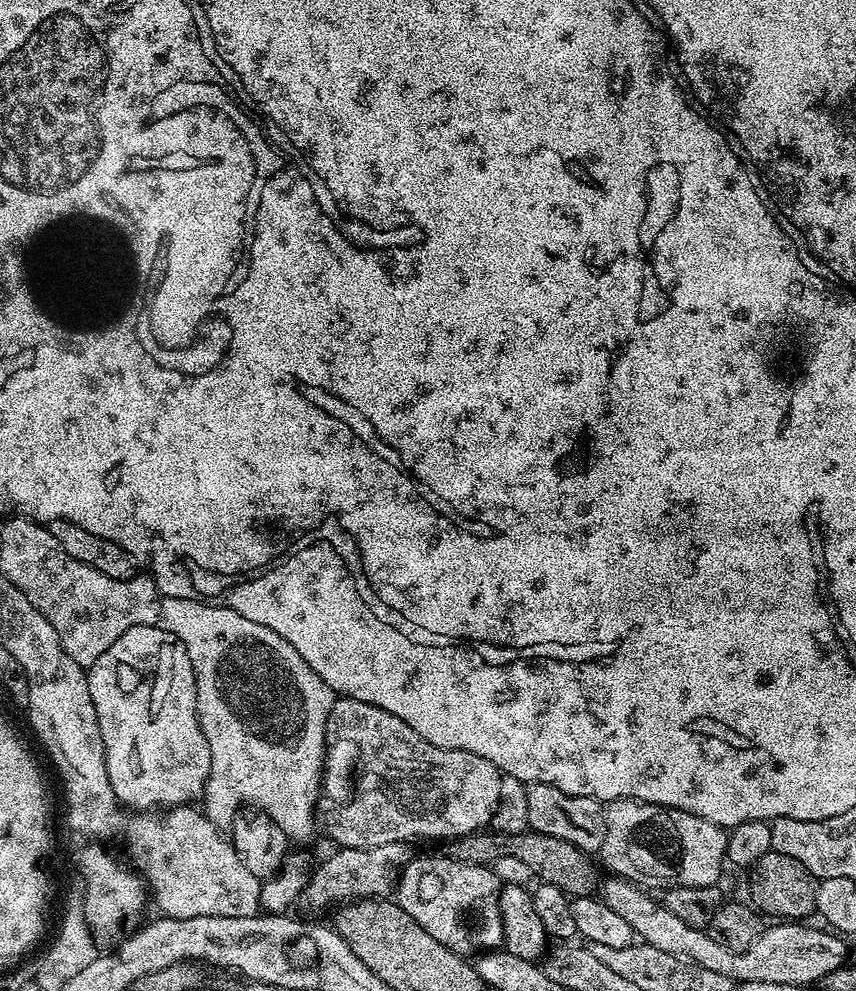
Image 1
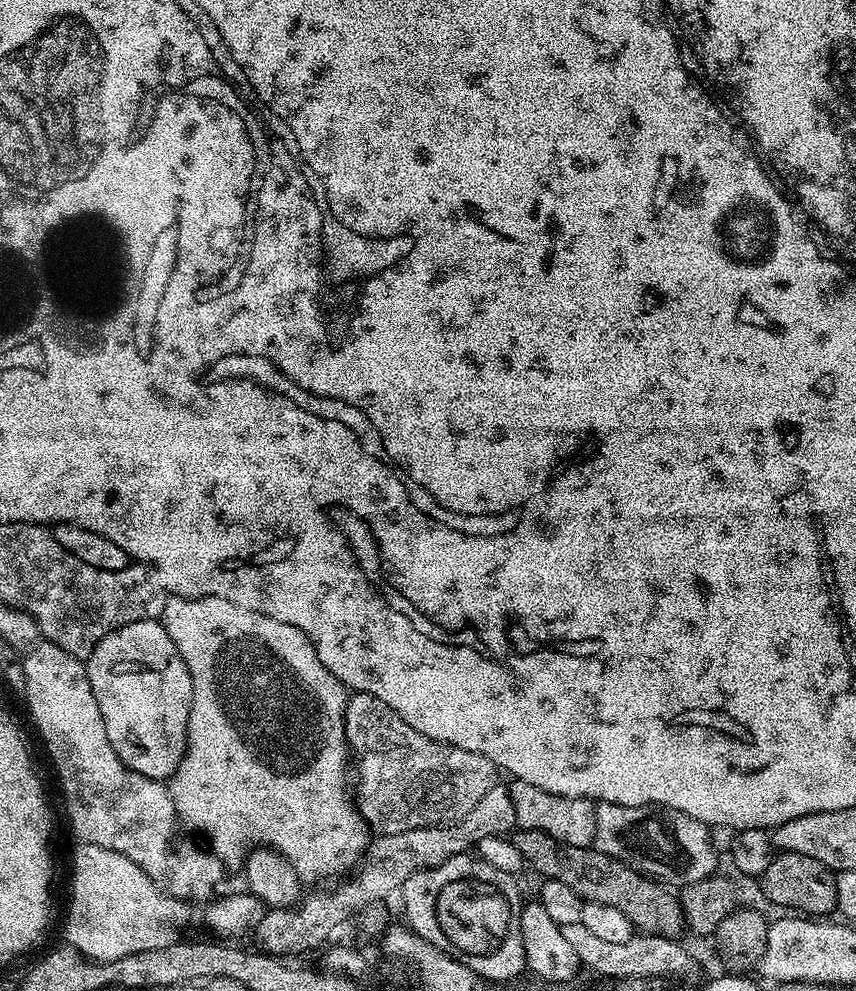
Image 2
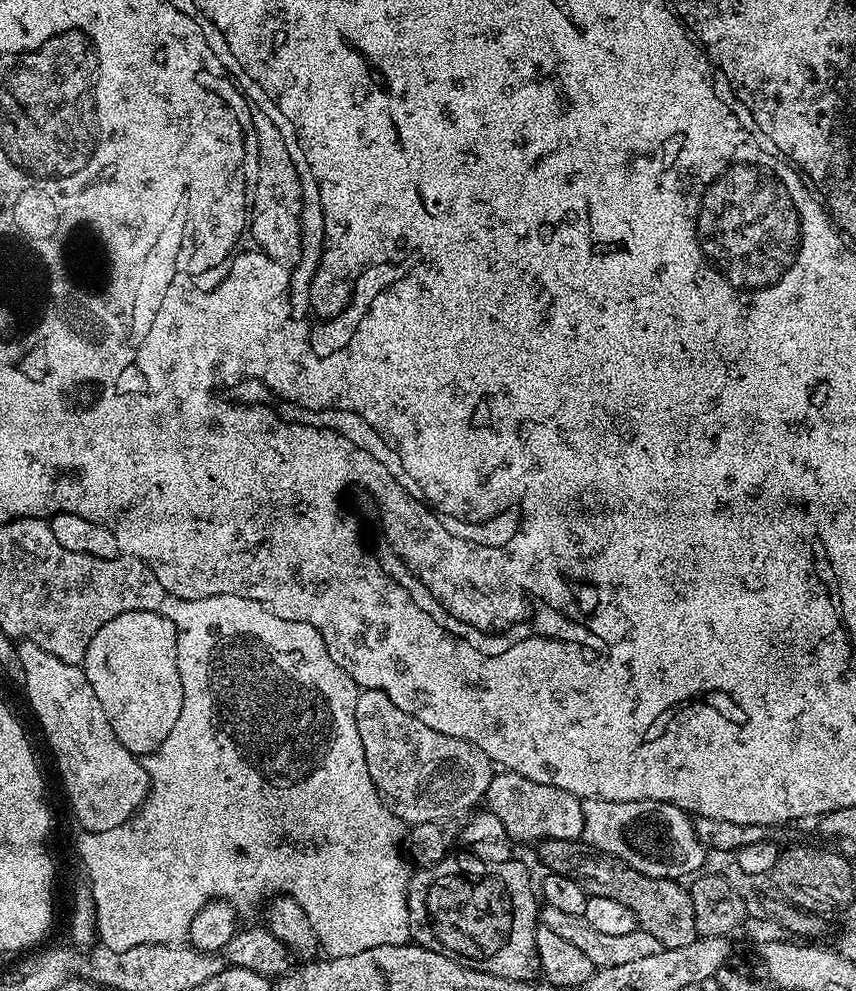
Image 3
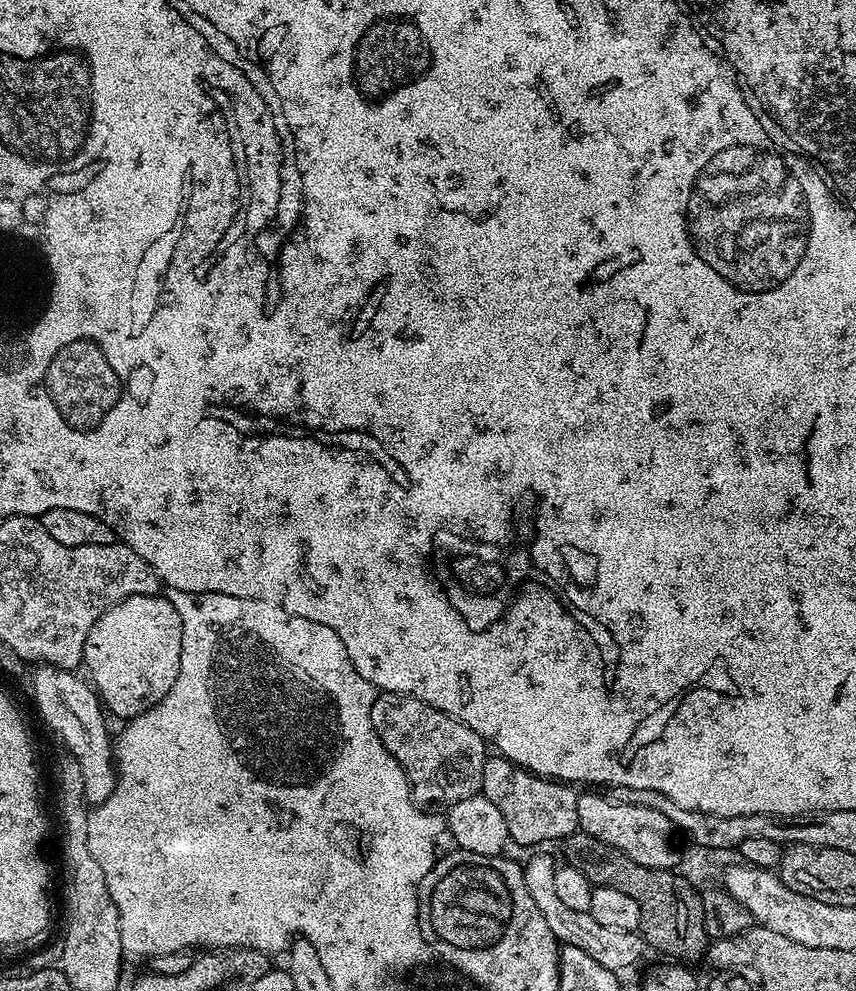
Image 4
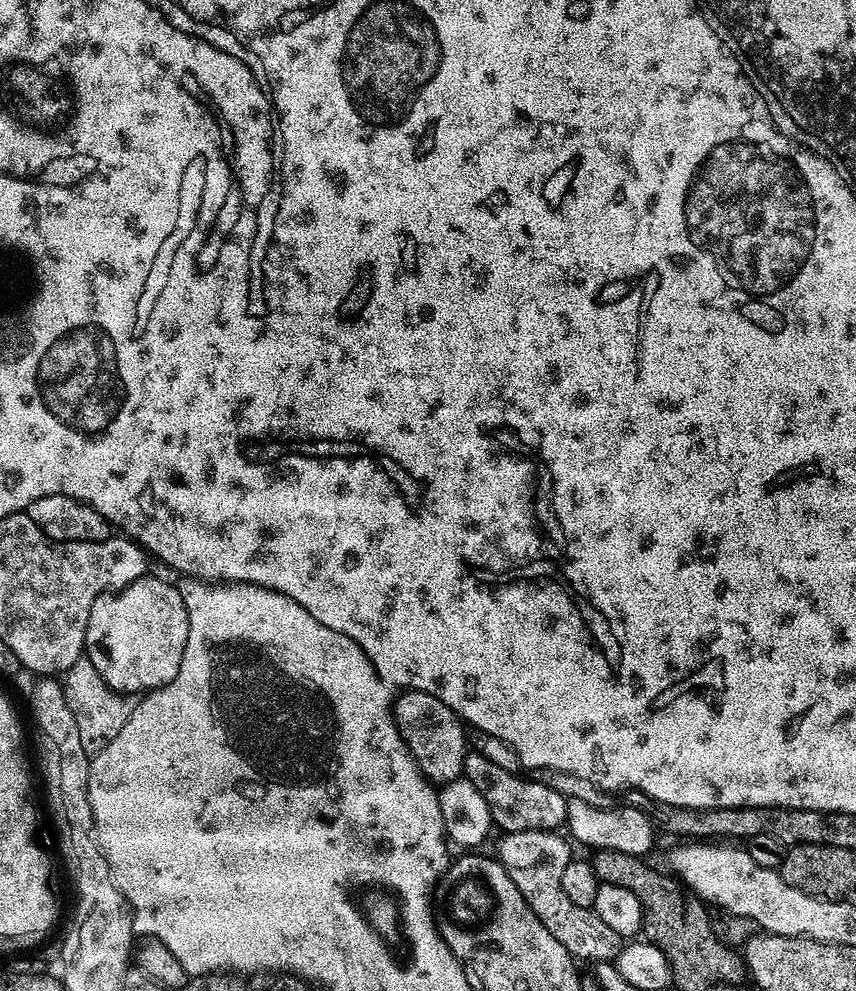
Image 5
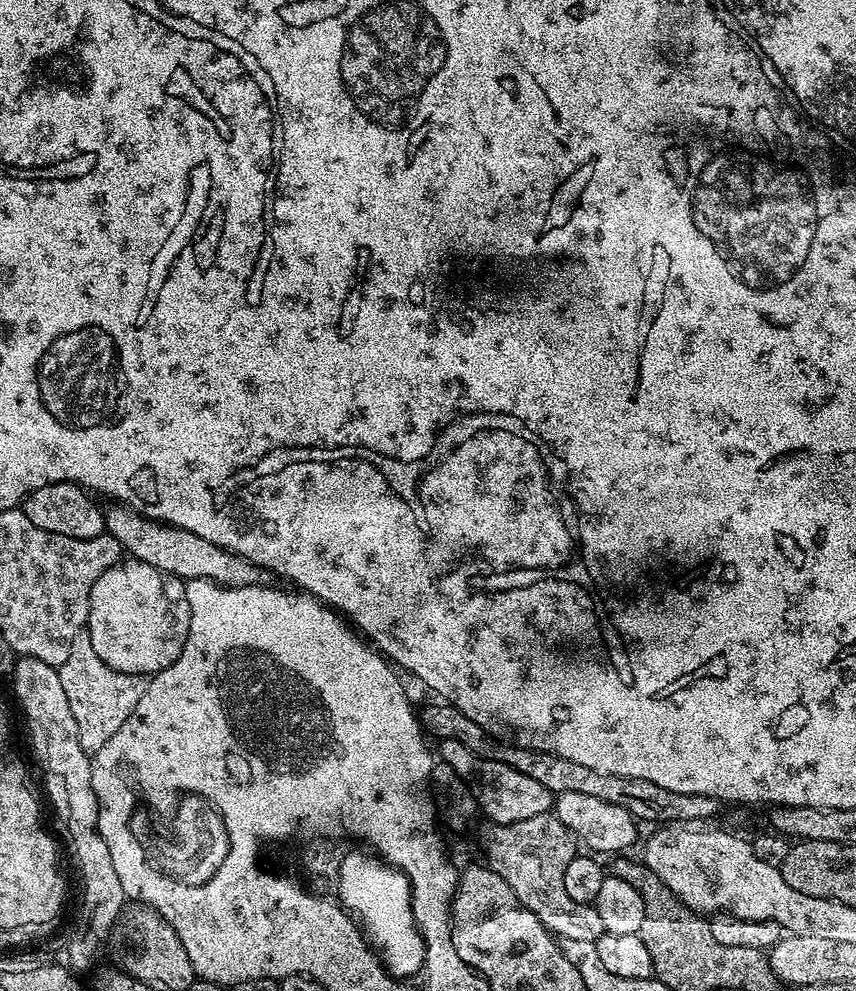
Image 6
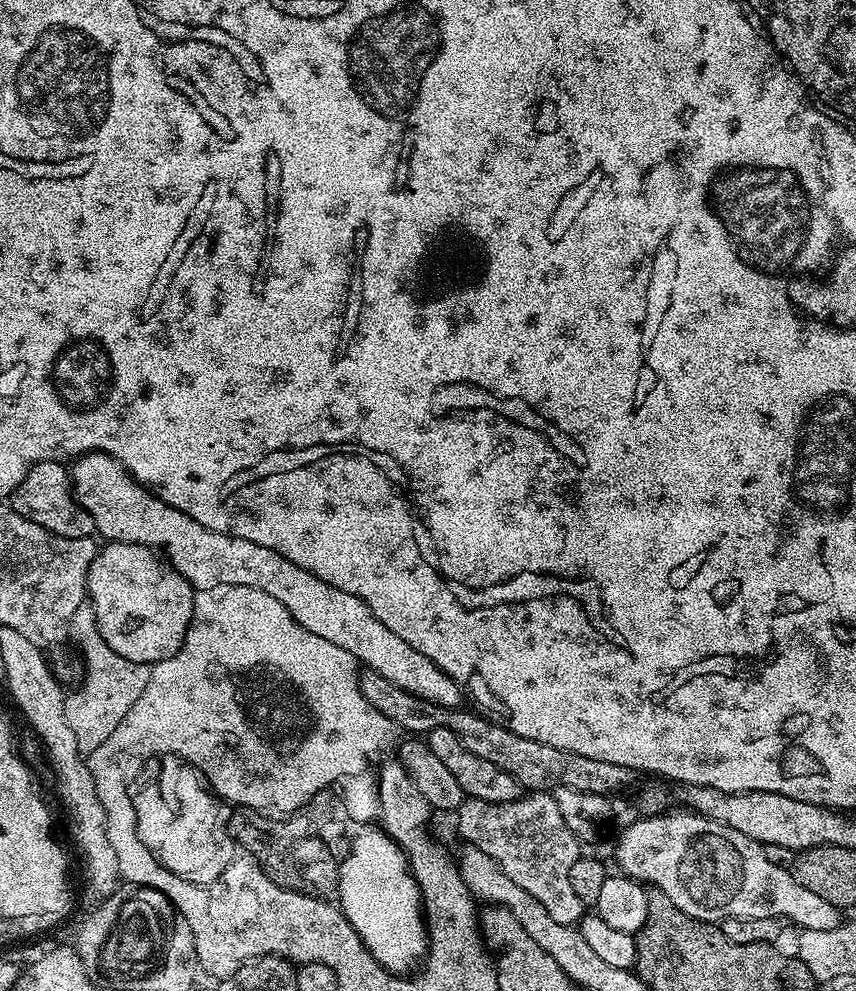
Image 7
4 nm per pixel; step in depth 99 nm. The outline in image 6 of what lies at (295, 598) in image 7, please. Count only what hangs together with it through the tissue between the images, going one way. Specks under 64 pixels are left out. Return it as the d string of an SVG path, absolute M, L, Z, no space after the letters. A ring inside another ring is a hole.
M112 506L116 508L107 509L104 518L104 527L107 535L118 538L121 549L131 559L141 560L150 566L154 566L158 570L162 570L166 574L176 576L179 580L209 580L215 584L222 585L223 588L237 588L238 586L254 586L255 584L264 584L266 573L264 569L256 564L252 564L246 558L242 558L233 552L222 550L218 546L214 546L212 542L206 542L206 538L198 538L198 534L190 534L190 530L182 530L181 528L173 528L167 524L161 524L155 520L145 520L139 512L133 512L127 506Z

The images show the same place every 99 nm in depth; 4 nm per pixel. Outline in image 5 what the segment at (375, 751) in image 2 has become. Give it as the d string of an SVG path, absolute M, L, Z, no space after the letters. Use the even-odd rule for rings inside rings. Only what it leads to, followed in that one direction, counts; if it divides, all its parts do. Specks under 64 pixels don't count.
M404 690L395 697L392 714L396 722L396 729L400 731L400 737L404 740L404 745L410 750L410 754L416 759L416 764L420 767L421 774L433 785L443 786L449 784L451 780L461 779L464 770L464 760L468 757L470 751L470 736L466 731L466 725L463 720L457 716L446 702L434 698L434 694L425 692L414 692Z

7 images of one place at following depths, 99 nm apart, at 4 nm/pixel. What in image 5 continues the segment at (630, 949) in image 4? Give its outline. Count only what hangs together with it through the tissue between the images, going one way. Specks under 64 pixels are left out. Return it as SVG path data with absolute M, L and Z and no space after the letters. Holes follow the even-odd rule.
M528 830L526 832L505 832L499 838L500 865L510 874L514 886L522 890L522 898L534 910L536 917L566 946L566 950L577 961L592 960L591 962L612 962L622 947L622 938L598 918L596 911L590 908L579 908L566 898L562 890L562 870L574 859L573 845L559 831L543 832Z

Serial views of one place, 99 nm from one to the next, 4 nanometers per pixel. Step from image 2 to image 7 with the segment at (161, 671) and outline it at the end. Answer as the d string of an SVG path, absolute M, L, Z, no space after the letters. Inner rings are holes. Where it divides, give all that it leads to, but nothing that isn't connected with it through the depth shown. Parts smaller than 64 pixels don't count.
M105 543L97 551L88 571L86 596L96 608L98 630L101 631L102 638L106 638L106 646L110 646L114 654L130 662L153 665L175 656L192 621L193 595L192 583L182 578L182 574L178 574L167 559L161 558L144 544Z

